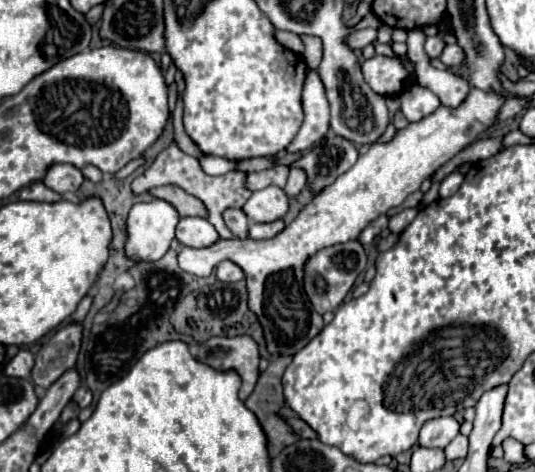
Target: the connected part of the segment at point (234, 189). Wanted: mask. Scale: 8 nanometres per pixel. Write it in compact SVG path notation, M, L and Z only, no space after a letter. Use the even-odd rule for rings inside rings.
M171 142L159 156L157 160L145 170L143 176L135 178L135 182L131 184L133 186L133 192L135 194L141 194L141 192L147 192L149 188L153 186L163 186L163 184L175 184L179 188L183 188L187 194L199 198L205 208L207 208L207 220L215 226L215 230L219 232L221 238L233 238L231 230L223 224L223 218L221 218L221 212L225 208L243 208L243 204L247 202L247 198L251 196L251 192L245 188L245 174L243 172L227 172L223 176L207 176L201 166L199 166L199 160L181 152L175 142Z

